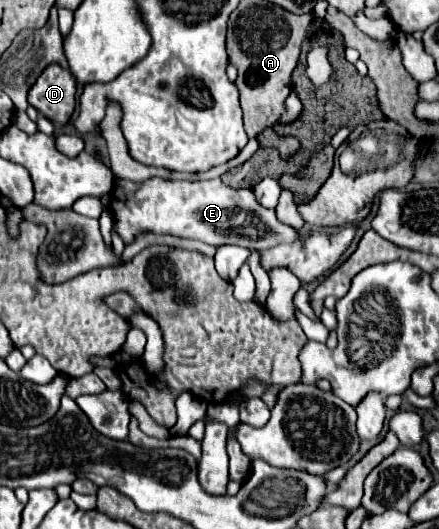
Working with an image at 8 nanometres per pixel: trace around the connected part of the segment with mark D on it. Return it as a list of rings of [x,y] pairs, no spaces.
[[[49,64],[29,90],[29,104],[57,124],[67,124],[75,110],[75,78],[59,64]]]

